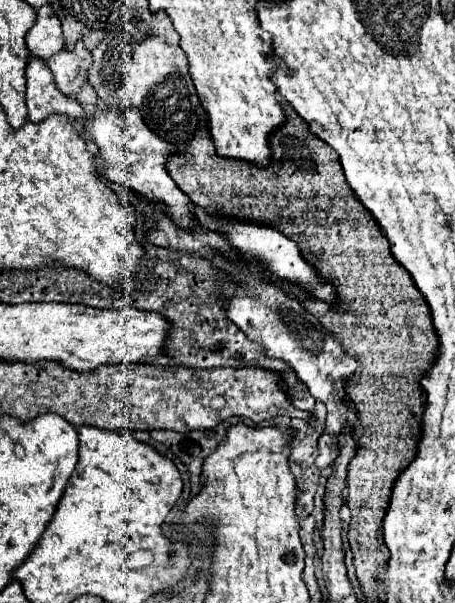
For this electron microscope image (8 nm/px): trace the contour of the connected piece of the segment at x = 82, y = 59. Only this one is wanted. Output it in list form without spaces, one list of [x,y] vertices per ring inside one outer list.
[[[77,43],[75,51],[65,49],[57,55],[53,55],[47,61],[47,67],[55,75],[57,87],[67,97],[75,97],[79,93],[79,89],[83,87],[83,83],[87,81],[87,69],[89,69],[91,61],[93,61],[91,51],[83,43]]]

